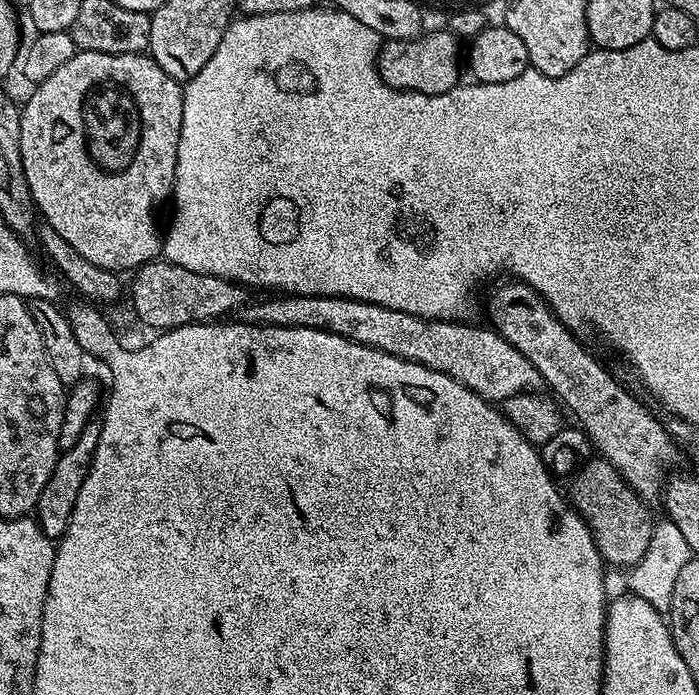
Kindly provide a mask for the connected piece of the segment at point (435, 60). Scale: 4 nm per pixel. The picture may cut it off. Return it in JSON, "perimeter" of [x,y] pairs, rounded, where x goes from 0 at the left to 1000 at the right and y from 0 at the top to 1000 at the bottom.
{"perimeter":[[[639,43],[618,46],[614,52],[602,49],[592,58],[549,58],[544,66],[544,82],[538,85],[539,105],[549,119],[571,127],[574,132],[602,132],[611,138],[654,125],[660,114],[658,98],[661,104],[660,59]]]}

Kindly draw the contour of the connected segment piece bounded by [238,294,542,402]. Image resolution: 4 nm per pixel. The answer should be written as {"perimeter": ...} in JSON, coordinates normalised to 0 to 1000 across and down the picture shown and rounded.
{"perimeter":[[[389,423],[385,424],[385,432],[369,432],[365,435],[356,435],[342,445],[340,455],[351,466],[391,466],[399,472],[442,472],[443,475],[461,475],[462,478],[471,478],[472,481],[484,481],[489,486],[496,489],[505,489],[512,492],[518,498],[529,498],[531,501],[539,501],[555,509],[564,509],[569,515],[577,518],[585,518],[594,524],[602,524],[609,527],[615,532],[622,535],[635,535],[644,544],[649,544],[655,550],[661,550],[661,555],[667,555],[672,561],[678,561],[692,576],[700,578],[718,578],[724,573],[730,573],[738,564],[765,564],[774,557],[775,548],[770,532],[755,519],[751,512],[741,505],[735,498],[730,498],[730,492],[724,492],[724,486],[718,486],[715,479],[702,469],[694,469],[694,472],[685,472],[684,468],[675,466],[677,463],[654,463],[651,460],[609,460],[607,458],[598,458],[597,455],[588,455],[581,452],[575,446],[558,446],[552,440],[541,440],[539,437],[531,437],[529,435],[518,435],[516,432],[504,432],[498,426],[421,426],[416,423]]]}

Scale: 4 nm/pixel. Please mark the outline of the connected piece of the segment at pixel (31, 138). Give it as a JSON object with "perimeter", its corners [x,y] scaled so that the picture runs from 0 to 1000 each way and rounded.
{"perimeter":[[[110,73],[100,89],[87,95],[72,112],[44,128],[46,140],[29,155],[29,220],[31,222],[31,245],[37,250],[37,268],[43,268],[46,288],[52,294],[62,321],[77,325],[89,342],[123,377],[134,377],[134,383],[146,383],[167,394],[187,393],[206,380],[225,373],[232,363],[232,322],[223,318],[223,309],[235,292],[242,292],[252,262],[252,235],[255,233],[255,204],[260,187],[260,153],[263,151],[263,129],[259,117],[243,112],[226,89],[220,89],[210,78],[146,78],[144,75]]]}

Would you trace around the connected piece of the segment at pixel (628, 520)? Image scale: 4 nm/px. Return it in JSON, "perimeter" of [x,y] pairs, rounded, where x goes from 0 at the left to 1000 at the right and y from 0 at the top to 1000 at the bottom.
{"perimeter":[[[848,659],[817,686],[815,724],[841,753],[850,780],[866,813],[883,812],[891,820],[904,817],[924,797],[936,758],[928,727],[890,688],[871,662]]]}

